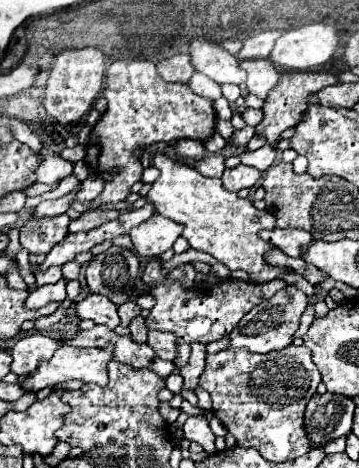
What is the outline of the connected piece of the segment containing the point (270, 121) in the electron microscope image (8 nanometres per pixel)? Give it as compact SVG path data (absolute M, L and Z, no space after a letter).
M319 70L319 72L283 72L283 78L279 82L279 86L275 86L265 104L263 104L263 120L261 124L257 124L257 136L263 136L269 144L277 146L279 140L281 140L281 134L295 126L299 120L301 120L301 114L307 110L307 94L311 92L319 92L321 88L329 86L329 84L337 84L335 80L335 74L333 72L327 72L327 70Z

